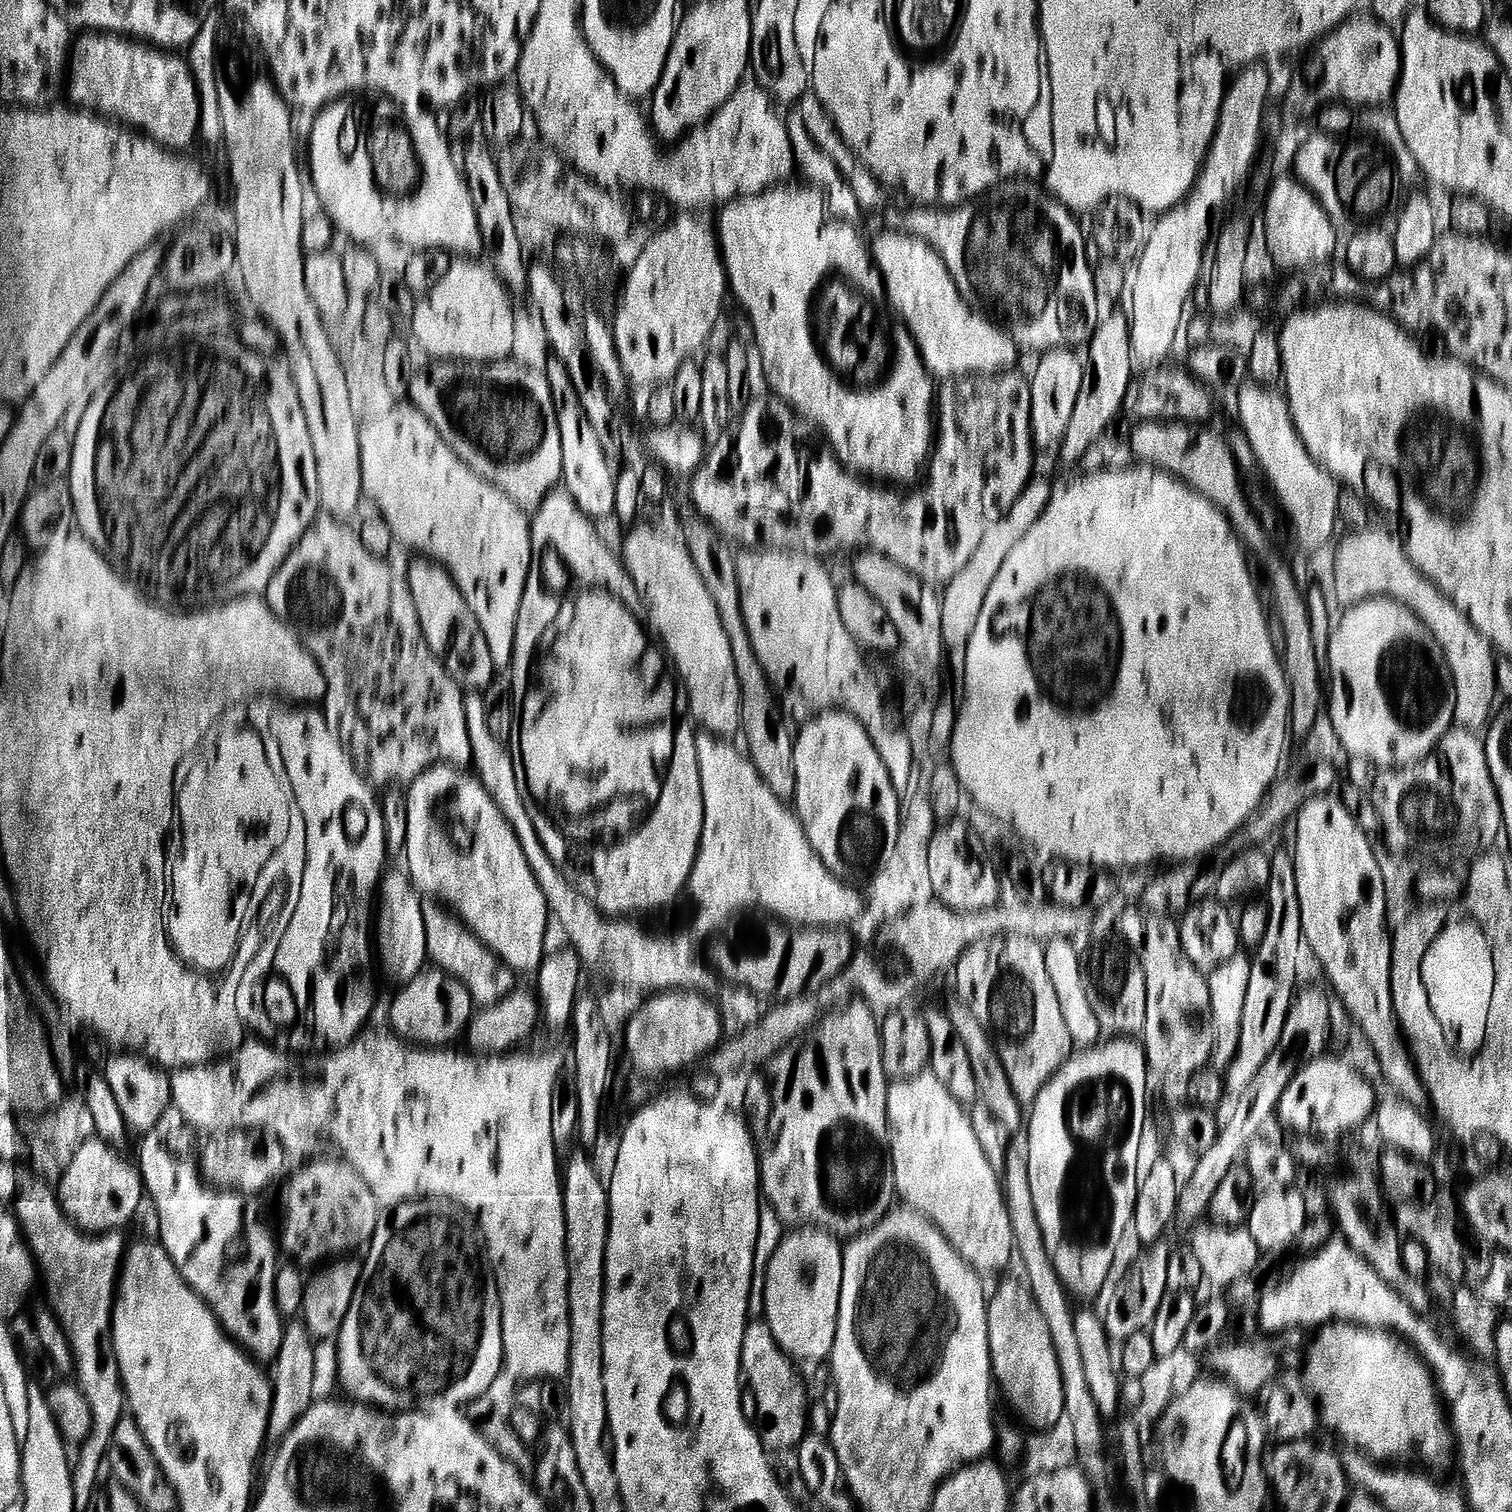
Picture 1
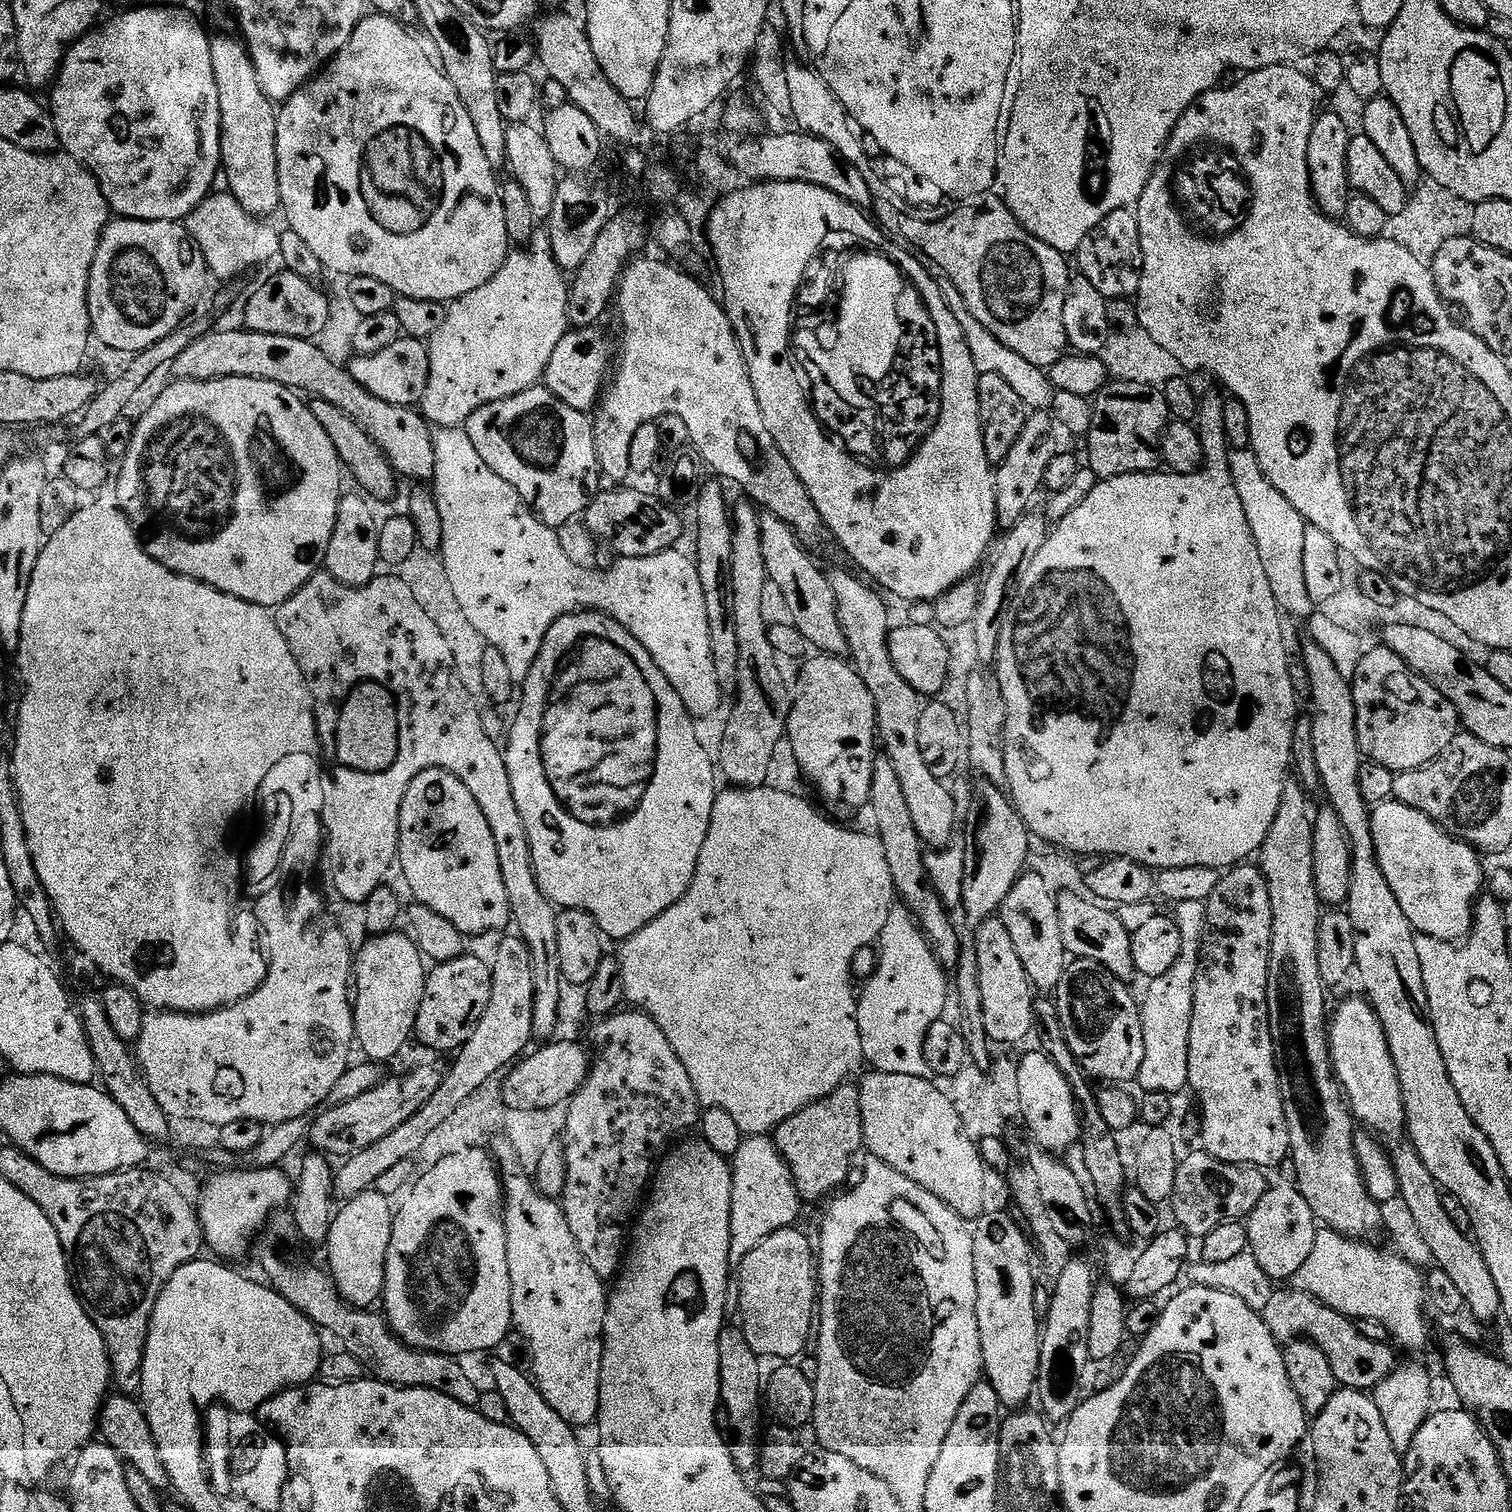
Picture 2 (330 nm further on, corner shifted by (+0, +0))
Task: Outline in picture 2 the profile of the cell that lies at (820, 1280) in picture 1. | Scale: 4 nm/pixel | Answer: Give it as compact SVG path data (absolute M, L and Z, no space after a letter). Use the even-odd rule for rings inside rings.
M799 1227L784 1228L781 1232L775 1232L770 1238L766 1238L766 1242L762 1242L762 1246L758 1246L754 1250L750 1250L750 1254L746 1254L746 1258L738 1265L740 1272L740 1320L744 1323L742 1335L746 1338L746 1342L750 1346L750 1350L756 1352L757 1357L773 1356L776 1362L788 1362L796 1356L808 1344L808 1335L813 1335L814 1332L814 1313L818 1308L818 1260L814 1255L814 1244L807 1240L802 1233L799 1232Z

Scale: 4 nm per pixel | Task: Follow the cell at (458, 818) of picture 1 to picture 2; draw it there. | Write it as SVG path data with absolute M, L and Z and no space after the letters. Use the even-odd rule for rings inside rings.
M431 768L410 782L400 807L398 868L404 871L404 880L412 891L411 899L434 910L434 914L442 914L446 922L464 933L465 937L472 938L483 932L509 927L512 908L506 898L506 886L502 883L502 870L498 867L498 850L494 846L494 834L490 834L490 822L486 822L482 806L474 802L474 794L470 794L470 790L466 790L464 783L454 778L454 774L442 768Z

